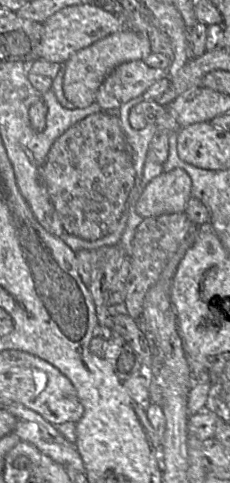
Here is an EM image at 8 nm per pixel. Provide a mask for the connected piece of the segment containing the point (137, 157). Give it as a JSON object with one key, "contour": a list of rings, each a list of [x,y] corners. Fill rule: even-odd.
{"contour":[[[143,96],[130,100],[119,108],[119,119],[128,143],[134,170],[143,170],[150,143],[156,131],[156,125],[147,124],[142,129],[135,129],[129,122],[129,112],[132,107],[143,101]]]}

